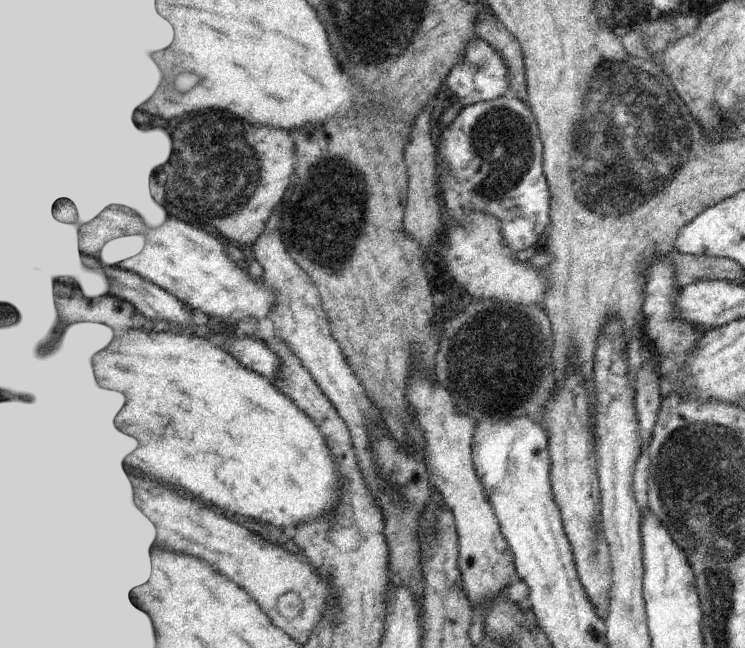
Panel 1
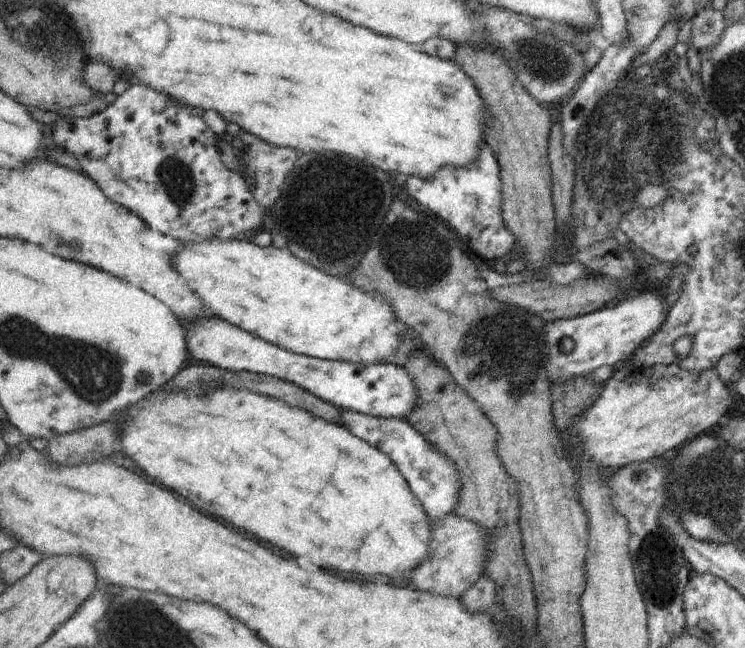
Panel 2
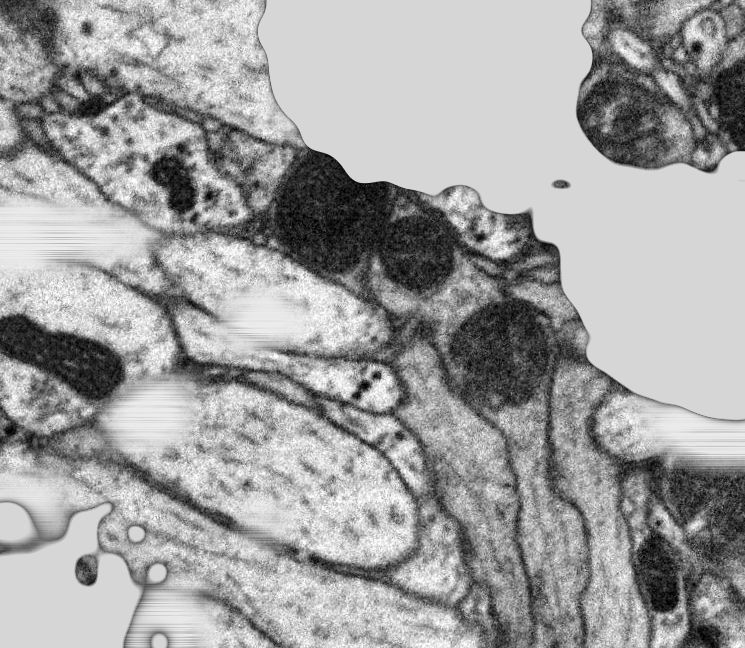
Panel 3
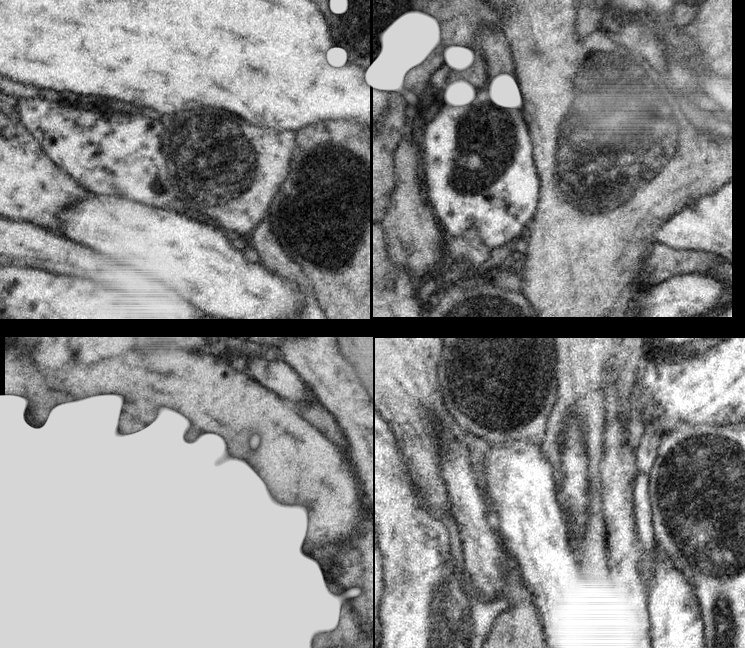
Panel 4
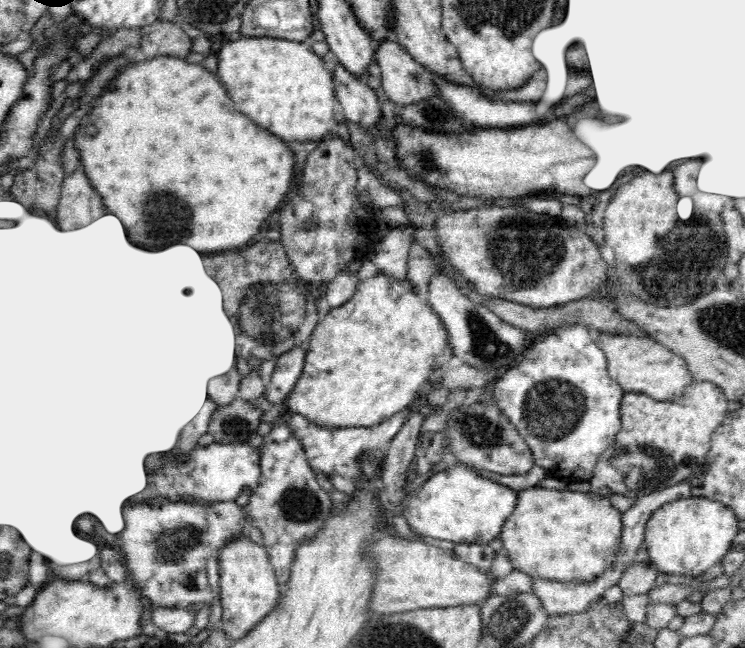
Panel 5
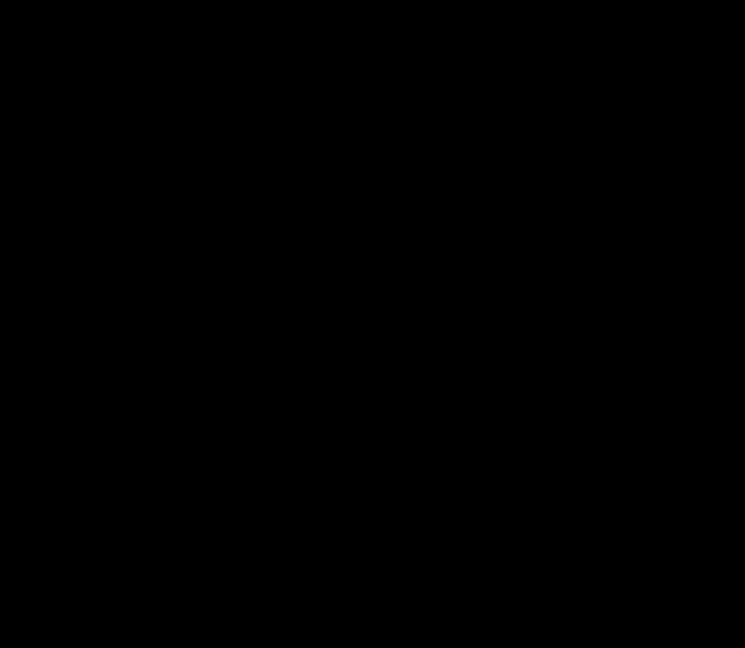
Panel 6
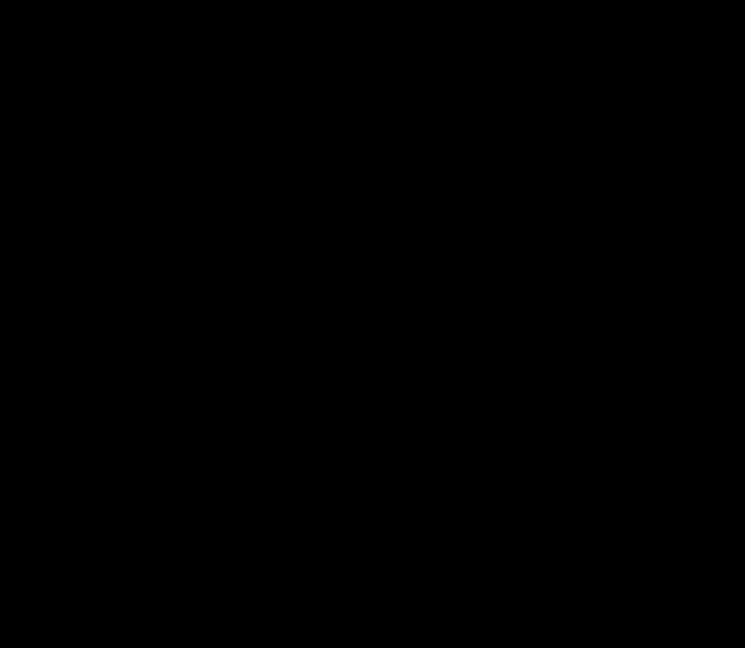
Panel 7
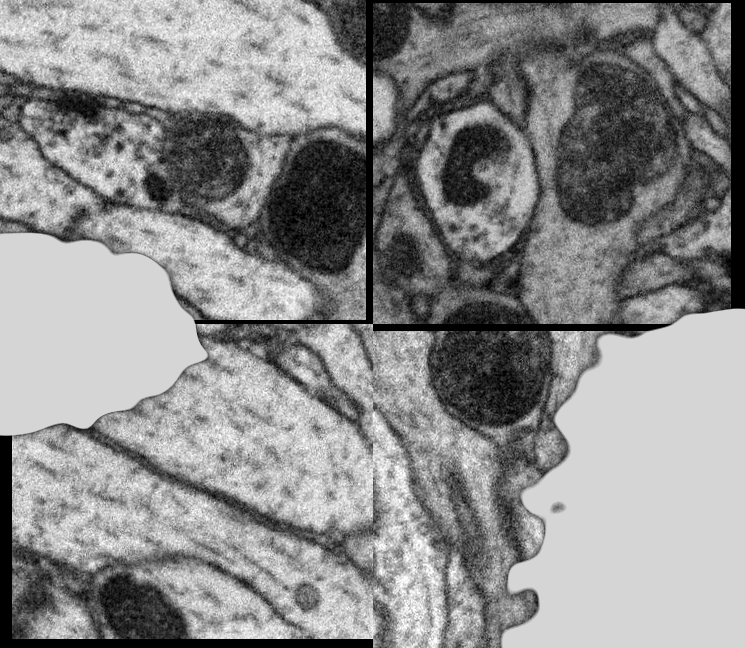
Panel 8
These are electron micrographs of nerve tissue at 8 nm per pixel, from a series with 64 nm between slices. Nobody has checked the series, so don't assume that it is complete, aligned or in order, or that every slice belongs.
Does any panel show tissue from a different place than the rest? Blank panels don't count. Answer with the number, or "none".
5

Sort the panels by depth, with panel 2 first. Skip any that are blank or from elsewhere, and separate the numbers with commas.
2, 3, 8, 4, 1

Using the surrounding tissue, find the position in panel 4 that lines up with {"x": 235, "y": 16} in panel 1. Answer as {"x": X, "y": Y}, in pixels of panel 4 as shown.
{"x": 232, "y": 11}

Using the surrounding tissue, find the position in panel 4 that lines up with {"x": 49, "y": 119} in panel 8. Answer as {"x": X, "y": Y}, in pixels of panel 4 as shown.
{"x": 53, "y": 119}

